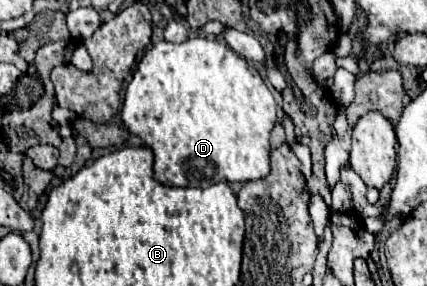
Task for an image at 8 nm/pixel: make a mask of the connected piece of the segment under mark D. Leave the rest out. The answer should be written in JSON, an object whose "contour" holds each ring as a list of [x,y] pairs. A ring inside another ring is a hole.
{"contour":[[[197,36],[197,38],[189,38],[189,40],[181,42],[181,44],[173,44],[173,42],[165,42],[165,40],[153,44],[145,52],[145,56],[141,58],[141,62],[137,64],[133,80],[129,82],[129,86],[126,88],[121,118],[123,118],[123,124],[127,126],[127,130],[131,134],[139,136],[143,140],[143,144],[153,150],[153,154],[155,154],[155,180],[161,182],[163,186],[207,188],[207,186],[217,184],[217,182],[251,182],[251,180],[265,178],[269,174],[269,170],[271,170],[271,166],[269,166],[269,152],[271,152],[271,148],[269,148],[269,134],[271,134],[271,130],[273,130],[273,126],[277,122],[277,104],[275,104],[275,98],[269,92],[269,88],[265,86],[265,82],[259,76],[259,72],[253,66],[249,68],[249,64],[247,64],[245,58],[241,58],[239,54],[235,54],[227,44],[223,44],[219,40]]]}

